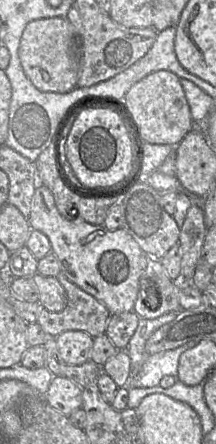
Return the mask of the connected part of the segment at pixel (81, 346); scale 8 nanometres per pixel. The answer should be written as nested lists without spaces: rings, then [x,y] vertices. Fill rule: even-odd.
[[[70,330],[56,338],[59,354],[67,365],[82,365],[90,360],[93,337],[87,332]]]

